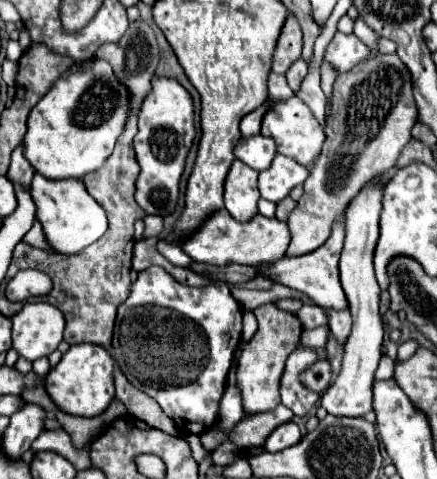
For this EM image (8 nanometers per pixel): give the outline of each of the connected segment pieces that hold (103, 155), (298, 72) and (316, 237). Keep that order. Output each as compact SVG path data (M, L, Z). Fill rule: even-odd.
M92 60L86 68L80 68L66 78L56 80L48 94L32 108L28 116L28 130L22 142L26 160L34 166L38 174L50 180L82 178L84 174L98 170L112 154L116 138L124 128L124 122L128 118L128 98L128 90L116 80L110 64L104 60Z
M300 58L300 60L296 60L292 66L290 66L290 70L286 72L286 78L288 78L288 86L292 88L292 90L298 90L300 88L300 82L302 82L302 78L306 76L306 72L308 72L308 66L306 66L306 62Z
M396 54L368 58L350 72L340 74L334 82L330 108L322 154L304 182L304 194L298 200L298 206L288 218L292 242L286 256L302 256L328 240L334 220L346 212L346 206L362 186L396 164L402 148L412 138L410 132L418 120L410 72Z

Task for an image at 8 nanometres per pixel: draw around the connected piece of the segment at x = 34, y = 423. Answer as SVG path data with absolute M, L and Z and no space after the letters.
M24 400L20 410L10 416L10 426L2 436L4 454L12 456L14 460L20 458L36 440L36 436L44 430L44 420L46 420L44 408L40 404Z

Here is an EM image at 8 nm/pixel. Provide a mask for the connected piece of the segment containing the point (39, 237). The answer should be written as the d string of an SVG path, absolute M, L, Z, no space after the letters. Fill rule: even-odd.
M38 222L32 224L30 232L26 232L26 236L22 238L22 242L34 246L34 248L42 248L42 250L48 250L48 244L46 244L46 238L42 234L42 226Z

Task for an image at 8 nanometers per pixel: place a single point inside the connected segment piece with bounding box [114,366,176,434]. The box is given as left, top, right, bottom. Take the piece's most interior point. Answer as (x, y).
(143, 407)

